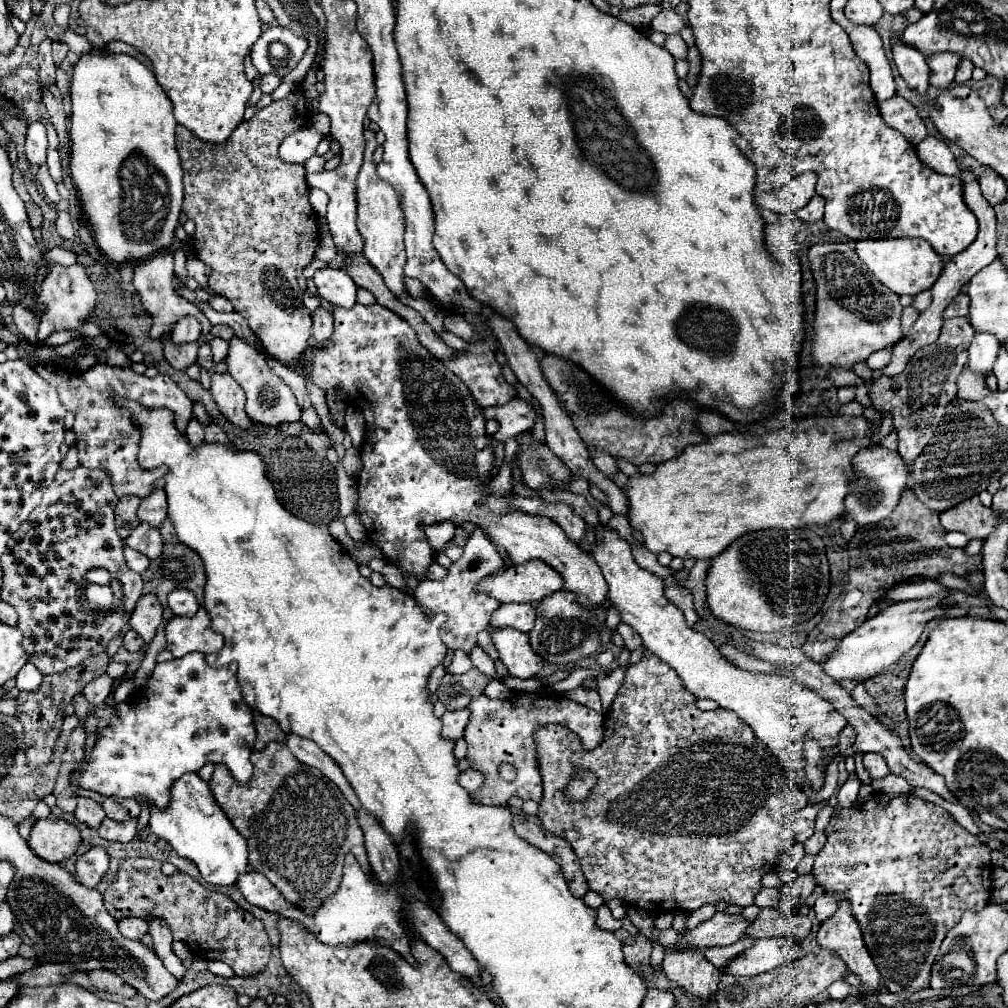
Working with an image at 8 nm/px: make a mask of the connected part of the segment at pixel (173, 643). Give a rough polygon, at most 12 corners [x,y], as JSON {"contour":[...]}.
{"contour":[[209,613],[173,617],[167,649],[175,655],[217,653],[223,635]]}

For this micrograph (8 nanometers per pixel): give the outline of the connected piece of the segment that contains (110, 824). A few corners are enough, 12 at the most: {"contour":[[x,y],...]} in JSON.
{"contour":[[103,819],[99,835],[127,843],[135,837],[137,819],[117,823]]}

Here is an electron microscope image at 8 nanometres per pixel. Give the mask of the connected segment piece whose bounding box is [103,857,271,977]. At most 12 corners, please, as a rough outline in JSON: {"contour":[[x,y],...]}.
{"contour":[[125,859],[113,919],[163,919],[199,959],[267,967],[259,919],[157,859]]}

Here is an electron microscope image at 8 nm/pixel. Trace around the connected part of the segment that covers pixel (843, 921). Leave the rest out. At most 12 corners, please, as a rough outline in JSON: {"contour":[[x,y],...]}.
{"contour":[[851,903],[821,925],[817,943],[861,979],[859,995],[877,997],[881,975]]}

